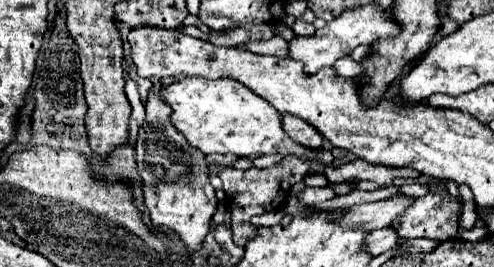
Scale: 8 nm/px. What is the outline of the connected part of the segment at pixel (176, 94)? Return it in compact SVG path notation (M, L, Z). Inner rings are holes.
M178 78L170 86L162 90L162 102L172 108L170 120L180 134L188 140L192 148L198 148L202 154L236 154L236 156L254 156L254 154L282 154L282 156L296 156L318 160L324 166L332 164L332 154L326 150L310 150L304 148L288 134L284 134L280 124L280 114L272 110L272 106L252 94L246 86L236 80L220 78L220 80L206 80L206 78Z

